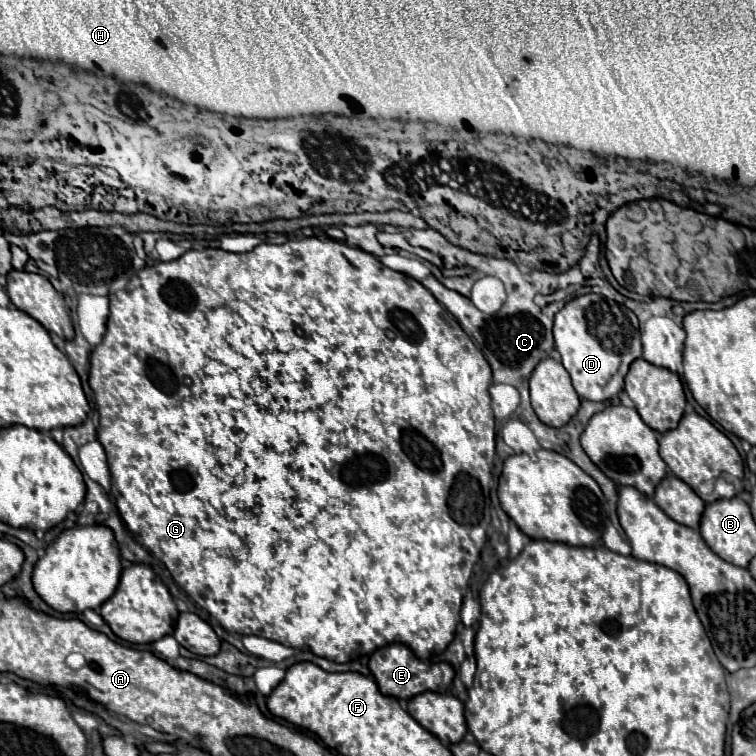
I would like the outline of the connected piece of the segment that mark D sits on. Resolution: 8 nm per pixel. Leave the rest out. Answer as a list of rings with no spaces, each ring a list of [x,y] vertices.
[[[584,294],[570,300],[554,318],[554,340],[556,340],[556,350],[562,356],[562,364],[572,378],[574,390],[582,400],[590,402],[606,402],[616,398],[624,388],[624,376],[628,374],[630,364],[642,356],[642,342],[640,342],[640,328],[636,314],[600,294]]]

